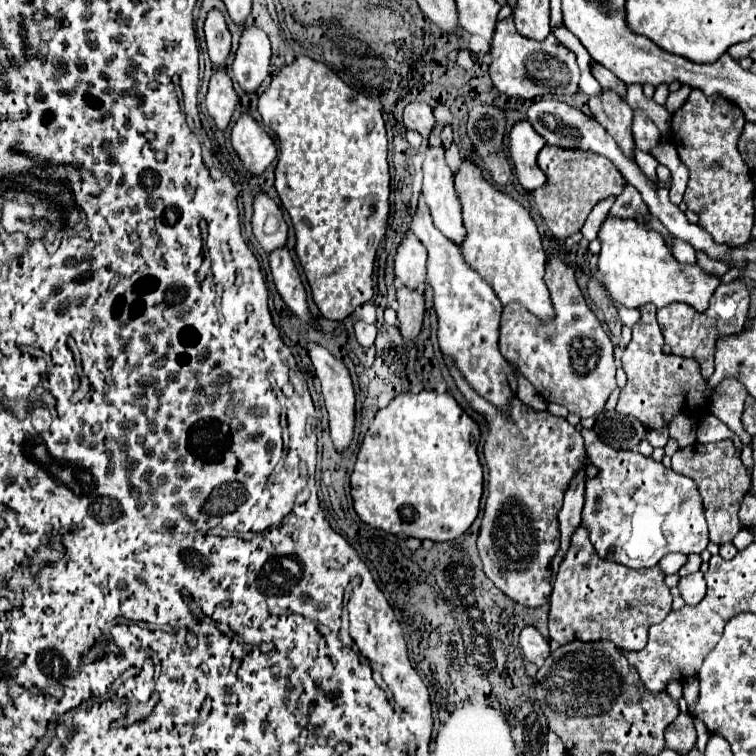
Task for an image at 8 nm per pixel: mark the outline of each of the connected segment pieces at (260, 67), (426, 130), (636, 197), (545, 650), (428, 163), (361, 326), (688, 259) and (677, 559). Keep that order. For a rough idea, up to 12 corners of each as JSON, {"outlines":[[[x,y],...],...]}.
{"outlines":[[[245,28],[233,76],[253,94],[269,74],[271,44],[263,30]],[[425,102],[405,106],[407,130],[417,130],[423,138],[431,134],[435,118]],[[625,182],[609,212],[623,218],[649,214],[637,188]],[[523,628],[521,648],[535,662],[551,654],[549,640],[537,628]],[[427,144],[423,198],[455,244],[465,230],[445,148]],[[355,322],[355,336],[361,346],[375,342],[377,326]],[[669,240],[677,262],[697,264],[697,252],[681,242]],[[667,554],[659,560],[663,574],[677,574],[685,554]]]}

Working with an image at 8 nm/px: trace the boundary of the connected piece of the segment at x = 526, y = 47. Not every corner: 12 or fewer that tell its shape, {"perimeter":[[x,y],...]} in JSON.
{"perimeter":[[497,22],[489,76],[507,96],[575,94],[575,54]]}

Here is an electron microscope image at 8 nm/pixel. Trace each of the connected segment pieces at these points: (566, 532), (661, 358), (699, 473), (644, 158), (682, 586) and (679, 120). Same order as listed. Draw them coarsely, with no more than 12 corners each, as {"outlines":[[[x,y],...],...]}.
{"outlines":[[[575,476],[559,512],[561,548],[551,564],[557,576],[569,540],[581,524],[585,478]],[[645,304],[623,352],[617,412],[647,430],[709,414],[693,358],[663,352]],[[733,440],[673,454],[703,498],[709,540],[725,544],[751,478]],[[635,148],[635,160],[645,176],[656,183],[658,161]],[[701,572],[679,578],[681,598],[685,604],[701,602],[705,580]],[[697,88],[671,132],[685,204],[719,244],[745,244],[755,188],[741,108]]]}

